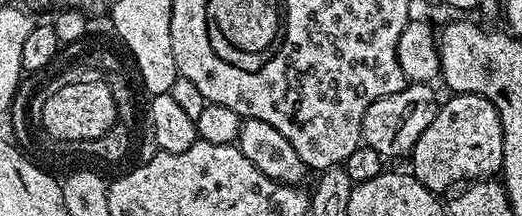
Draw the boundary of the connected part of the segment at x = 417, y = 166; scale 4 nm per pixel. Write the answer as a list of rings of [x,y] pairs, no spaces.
[[[454,93],[452,97],[438,109],[411,151],[413,177],[438,196],[452,186],[488,179],[505,164],[505,124],[496,102],[482,94]]]

